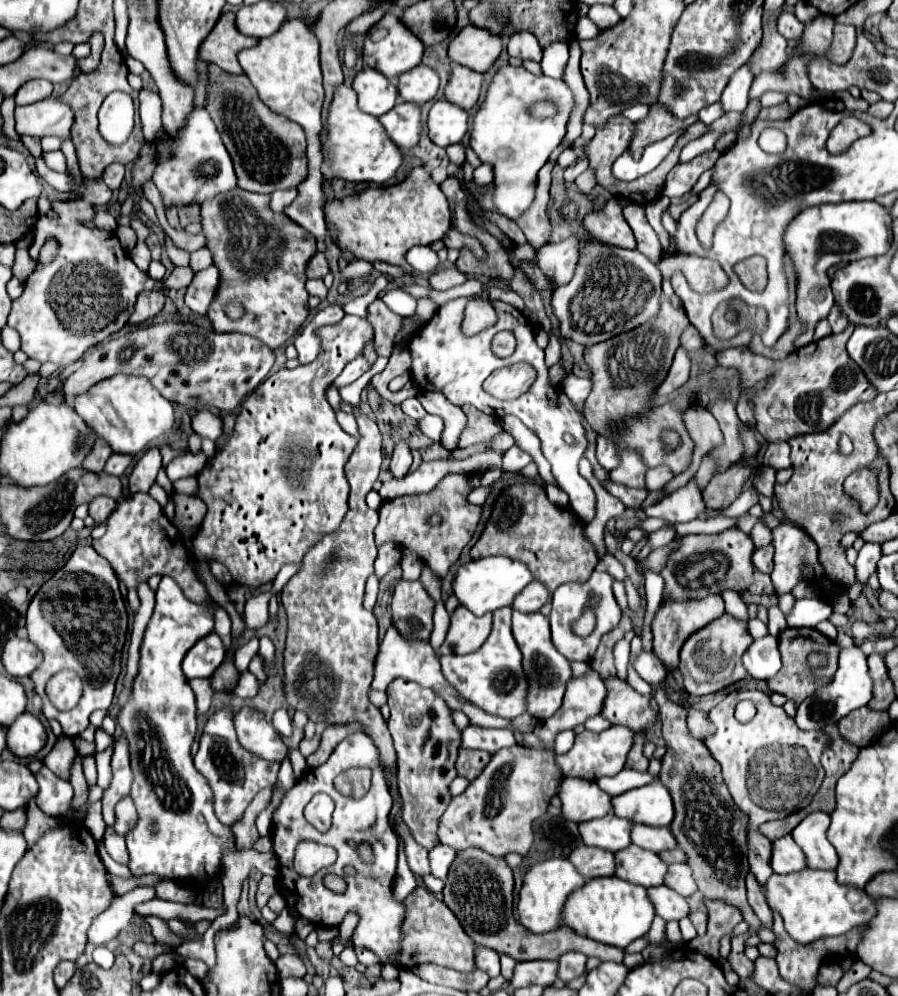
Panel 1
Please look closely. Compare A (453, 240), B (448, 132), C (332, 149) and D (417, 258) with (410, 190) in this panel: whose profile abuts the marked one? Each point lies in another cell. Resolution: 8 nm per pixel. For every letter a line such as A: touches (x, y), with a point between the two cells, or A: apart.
A: touches (446, 233)
B: apart
C: touches (377, 185)
D: touches (408, 251)

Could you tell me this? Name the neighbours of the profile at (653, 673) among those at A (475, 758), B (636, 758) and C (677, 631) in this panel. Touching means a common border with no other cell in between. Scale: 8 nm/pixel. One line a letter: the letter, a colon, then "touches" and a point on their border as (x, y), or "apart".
A: apart
B: apart
C: touches (660, 660)

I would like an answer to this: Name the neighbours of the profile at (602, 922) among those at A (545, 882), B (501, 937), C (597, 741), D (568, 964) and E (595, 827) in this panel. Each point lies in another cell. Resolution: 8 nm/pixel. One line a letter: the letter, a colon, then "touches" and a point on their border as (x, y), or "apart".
A: touches (567, 899)
B: touches (592, 939)
C: apart
D: apart
E: apart

